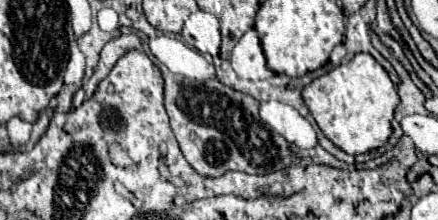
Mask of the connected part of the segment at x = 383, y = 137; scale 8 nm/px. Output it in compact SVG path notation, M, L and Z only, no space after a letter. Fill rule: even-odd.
M358 53L352 61L314 79L302 91L302 97L324 135L348 155L368 153L382 147L392 135L390 121L400 103L388 71L370 53Z

